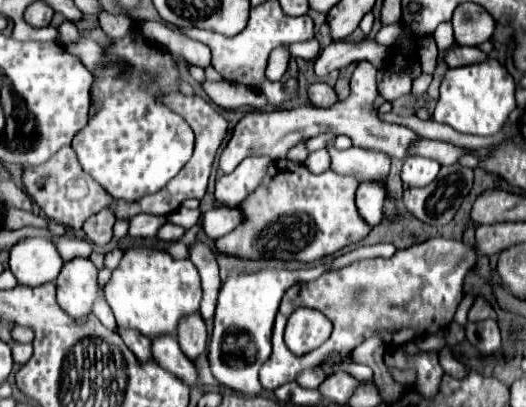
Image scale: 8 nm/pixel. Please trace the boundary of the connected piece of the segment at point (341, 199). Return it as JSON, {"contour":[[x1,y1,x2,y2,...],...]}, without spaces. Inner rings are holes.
{"contour":[[284,158,284,160,276,160,276,162,270,164,266,178,264,178,264,182,256,188,256,192,252,192,252,196,248,196,248,198,240,204,240,212,242,212,242,216,246,218,246,222,240,224,240,226,238,226,236,230,232,230,230,234,218,238,218,240,216,240,216,248,218,248,220,252,224,252,224,254,234,254,234,256,242,256,242,258,268,256,268,258,276,258,276,260,298,260,298,262,314,262,314,260,320,260,320,258,324,258,324,256,330,256,330,254,342,250,344,246,350,246,350,244,356,244,356,242,364,240,364,238,370,234,370,226,366,224,366,220,360,216,360,212,358,212,358,208,356,208,356,188,358,188,358,180,356,180,354,176,340,176,340,174,336,174,336,172,332,172,332,170,326,170,324,174,318,174,318,176,316,176,316,174,310,174,304,164,296,164,296,162,286,160,286,158]]}

